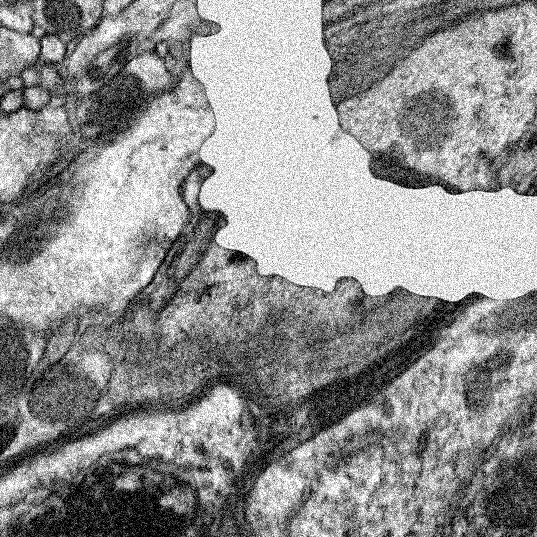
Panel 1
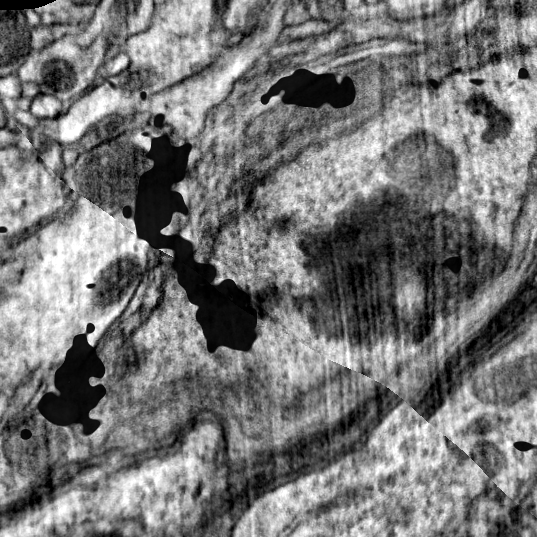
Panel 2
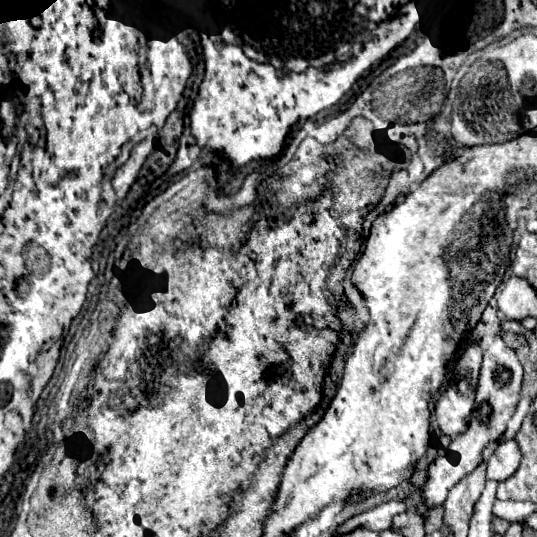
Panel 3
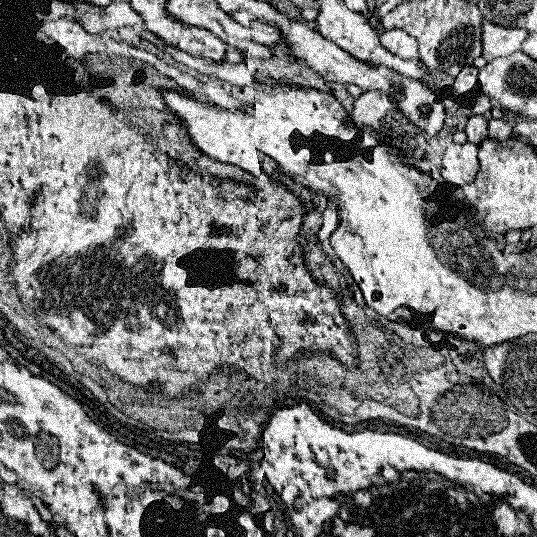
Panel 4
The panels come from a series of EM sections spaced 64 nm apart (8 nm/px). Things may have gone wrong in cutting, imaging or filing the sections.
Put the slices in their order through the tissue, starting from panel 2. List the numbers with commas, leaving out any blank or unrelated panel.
2, 1, 4, 3

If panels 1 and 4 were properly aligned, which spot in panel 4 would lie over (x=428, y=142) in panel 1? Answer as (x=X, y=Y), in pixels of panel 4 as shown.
(x=84, y=214)

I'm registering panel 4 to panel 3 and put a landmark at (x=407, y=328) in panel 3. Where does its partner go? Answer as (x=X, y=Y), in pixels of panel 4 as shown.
(x=365, y=183)

